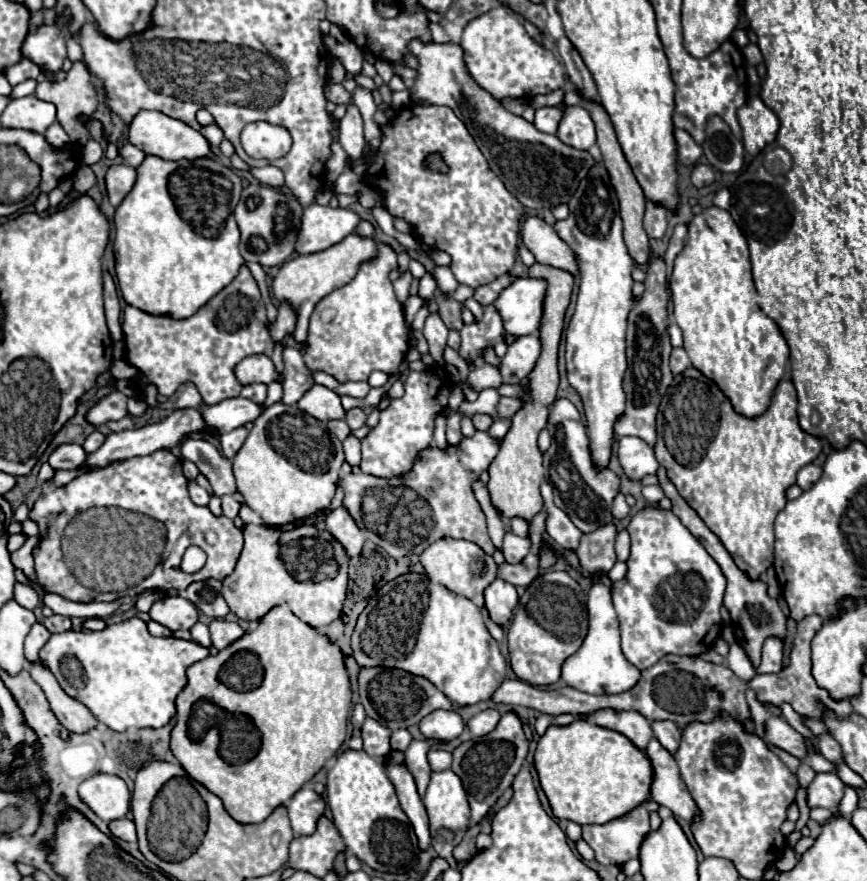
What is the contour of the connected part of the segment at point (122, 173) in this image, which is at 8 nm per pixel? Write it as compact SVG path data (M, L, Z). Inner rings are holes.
M121 163L121 165L111 165L109 167L105 183L107 183L109 201L111 201L113 207L117 207L125 199L125 195L133 189L135 179L137 179L137 169L131 167L131 165Z

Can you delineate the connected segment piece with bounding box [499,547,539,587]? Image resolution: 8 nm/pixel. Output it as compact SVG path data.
M533 547L519 565L503 563L499 567L499 577L515 587L527 587L537 575L539 575L539 559L537 559L537 549L533 551Z

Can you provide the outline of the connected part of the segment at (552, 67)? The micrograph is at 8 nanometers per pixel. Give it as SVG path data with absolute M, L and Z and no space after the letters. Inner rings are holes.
M505 7L491 10L469 22L461 35L461 47L465 51L465 63L471 77L495 99L531 99L541 93L563 89L567 83L565 69L559 63L557 55L529 37L521 25L521 19Z

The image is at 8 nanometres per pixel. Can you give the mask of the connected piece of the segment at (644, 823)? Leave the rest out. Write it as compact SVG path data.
M639 805L637 809L631 809L629 813L625 813L625 817L617 817L617 821L607 821L605 825L583 825L583 841L595 851L595 859L603 865L623 865L629 859L635 859L639 855L639 847L643 837L649 833L649 813L643 805Z

